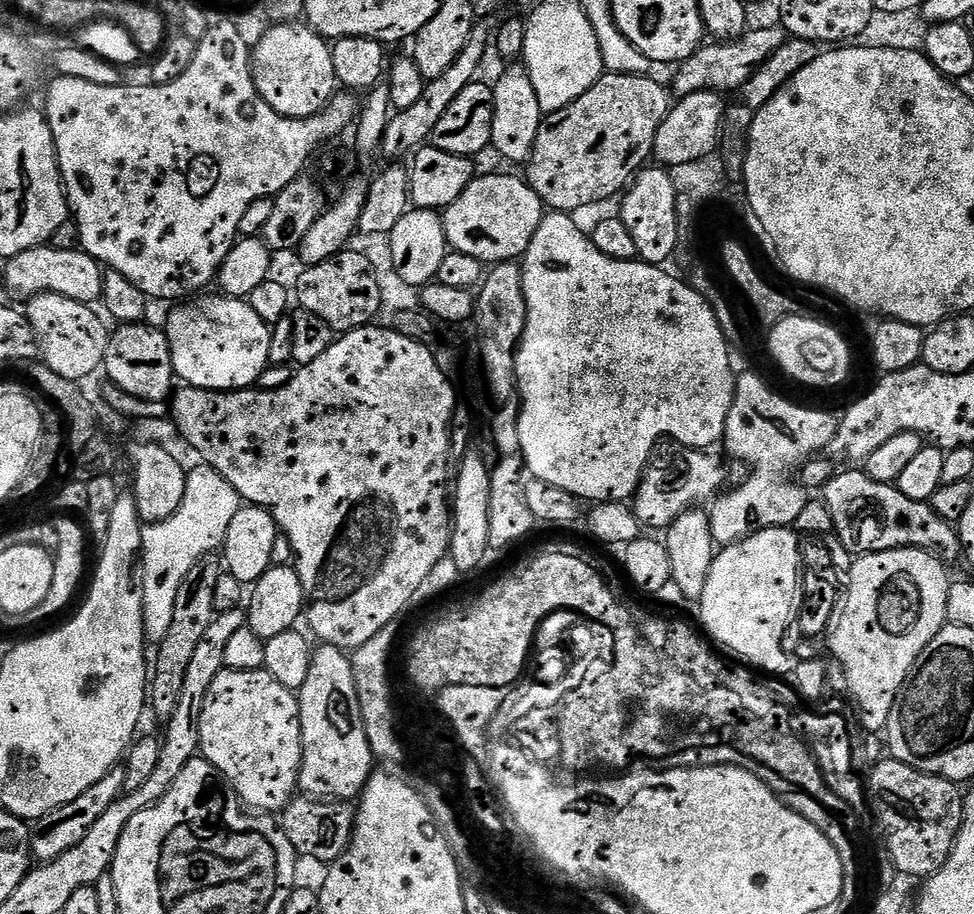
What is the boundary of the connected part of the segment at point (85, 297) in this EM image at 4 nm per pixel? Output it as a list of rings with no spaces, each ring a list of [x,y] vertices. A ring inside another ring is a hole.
[[[41,246],[31,248],[17,256],[7,257],[4,268],[4,284],[12,296],[21,302],[33,300],[38,294],[53,292],[62,294],[74,302],[95,305],[102,294],[104,272],[100,261],[83,250],[71,252],[68,248]]]

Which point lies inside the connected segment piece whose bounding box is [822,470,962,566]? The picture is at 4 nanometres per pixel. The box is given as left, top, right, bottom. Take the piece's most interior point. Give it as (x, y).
(869, 516)

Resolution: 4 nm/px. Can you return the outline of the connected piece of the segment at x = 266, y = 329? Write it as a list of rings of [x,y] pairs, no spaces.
[[[208,295],[188,298],[169,307],[172,309],[162,323],[162,331],[170,342],[175,379],[190,388],[251,388],[269,367],[271,327],[254,314],[247,299]]]

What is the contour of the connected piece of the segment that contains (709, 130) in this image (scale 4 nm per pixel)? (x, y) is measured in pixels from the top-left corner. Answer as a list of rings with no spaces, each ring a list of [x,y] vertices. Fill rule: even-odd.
[[[695,92],[679,97],[669,107],[662,126],[658,126],[652,147],[655,163],[670,170],[674,166],[692,163],[704,155],[715,153],[722,140],[725,107],[725,97],[718,92]]]

